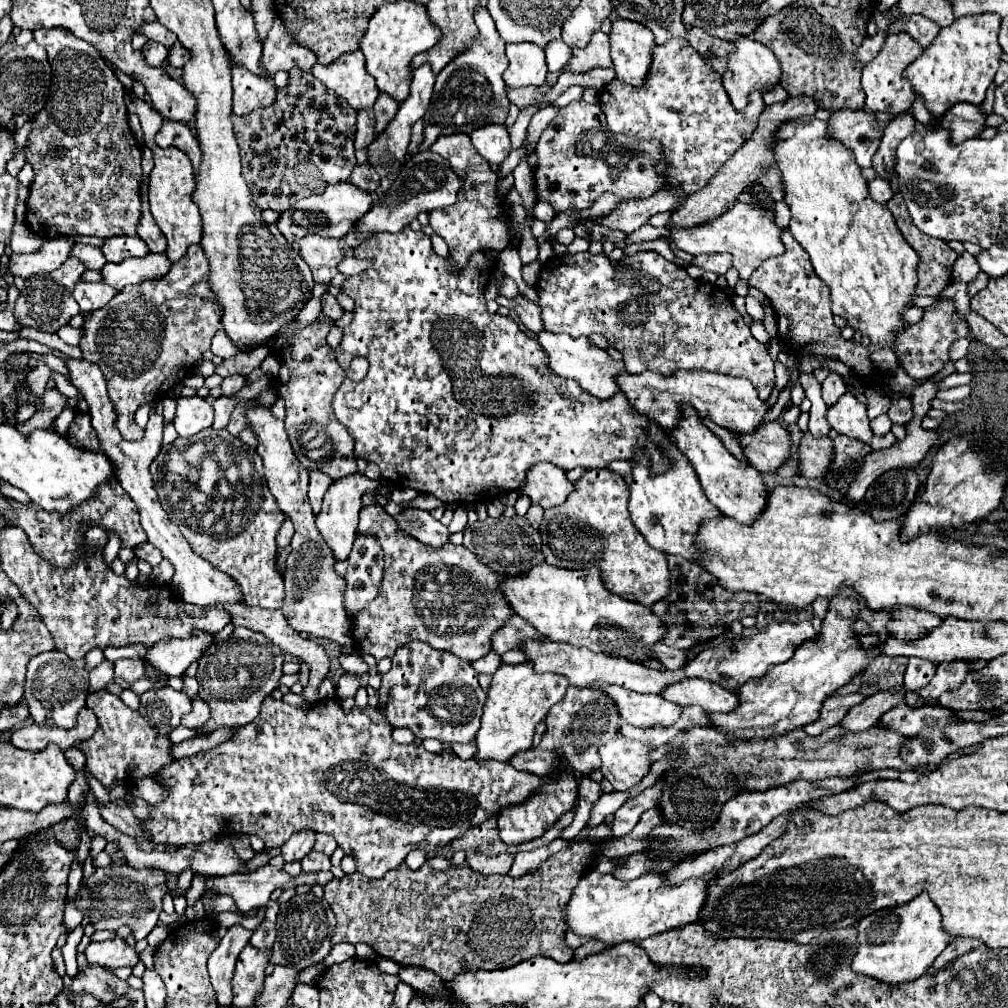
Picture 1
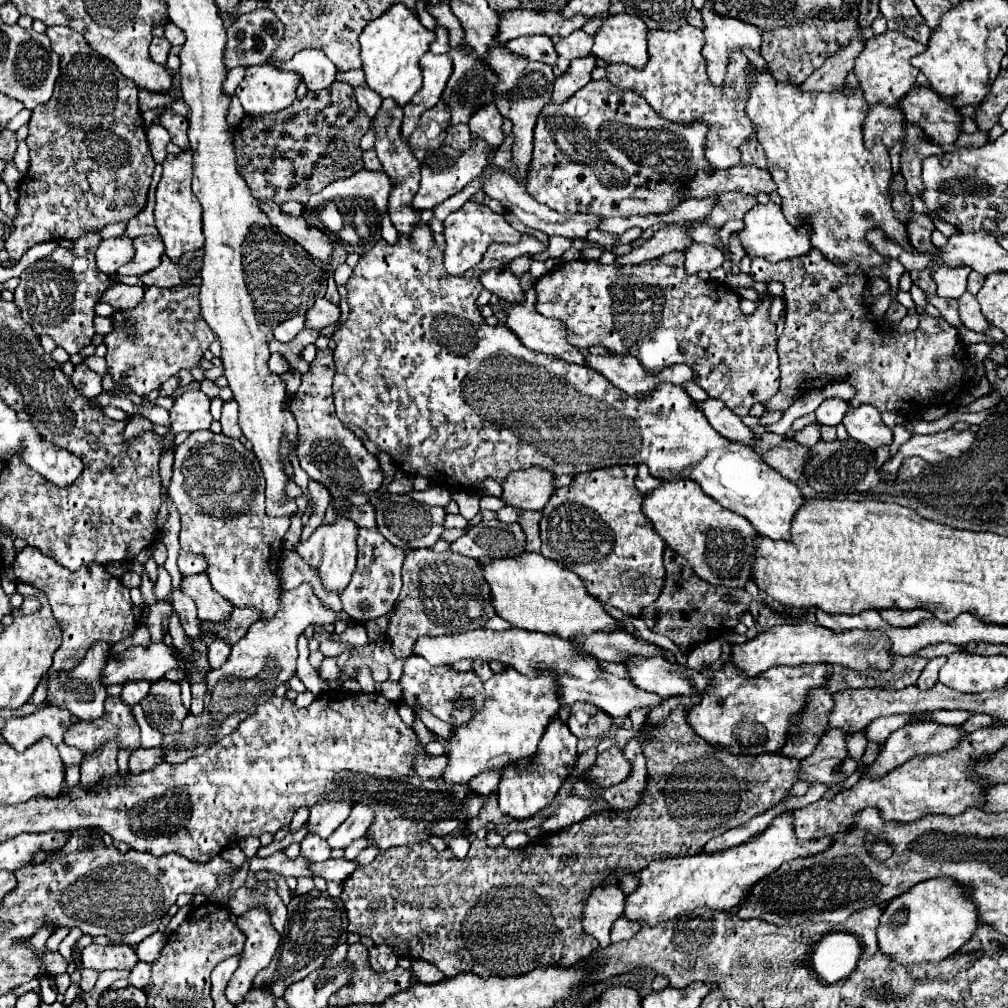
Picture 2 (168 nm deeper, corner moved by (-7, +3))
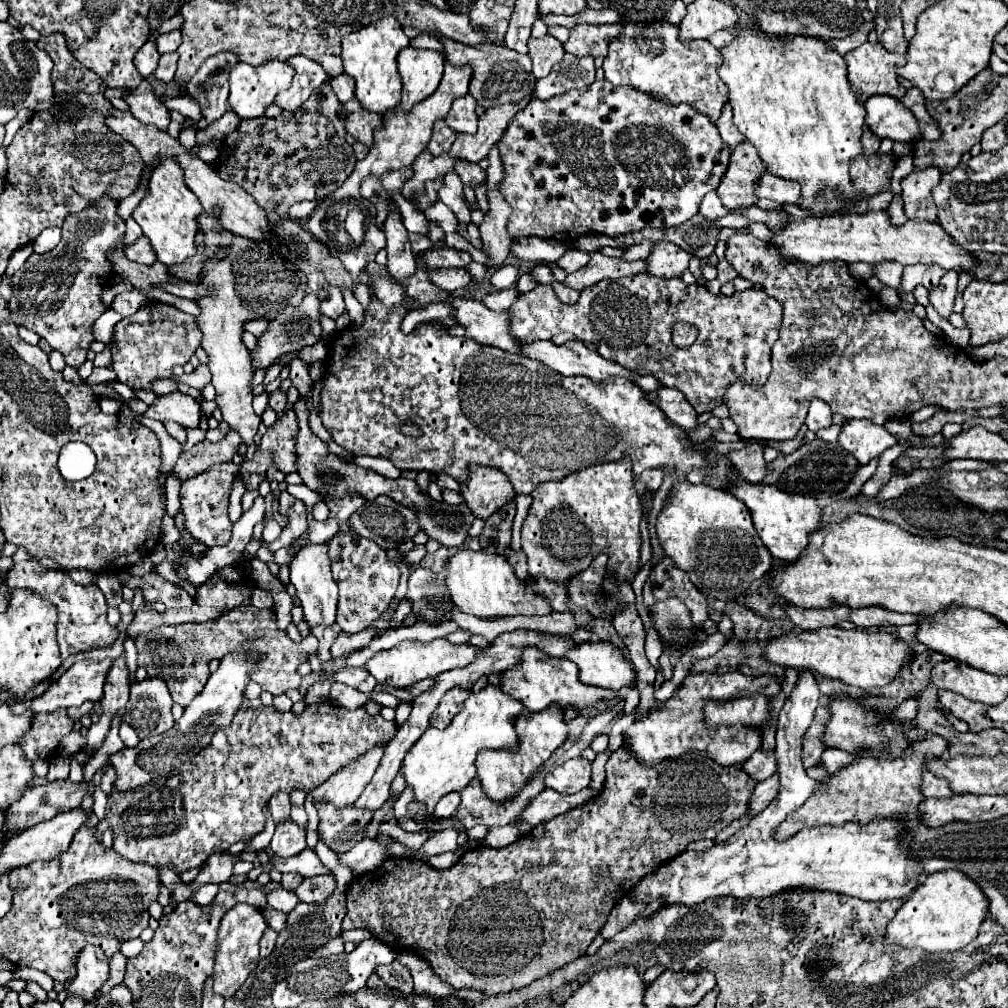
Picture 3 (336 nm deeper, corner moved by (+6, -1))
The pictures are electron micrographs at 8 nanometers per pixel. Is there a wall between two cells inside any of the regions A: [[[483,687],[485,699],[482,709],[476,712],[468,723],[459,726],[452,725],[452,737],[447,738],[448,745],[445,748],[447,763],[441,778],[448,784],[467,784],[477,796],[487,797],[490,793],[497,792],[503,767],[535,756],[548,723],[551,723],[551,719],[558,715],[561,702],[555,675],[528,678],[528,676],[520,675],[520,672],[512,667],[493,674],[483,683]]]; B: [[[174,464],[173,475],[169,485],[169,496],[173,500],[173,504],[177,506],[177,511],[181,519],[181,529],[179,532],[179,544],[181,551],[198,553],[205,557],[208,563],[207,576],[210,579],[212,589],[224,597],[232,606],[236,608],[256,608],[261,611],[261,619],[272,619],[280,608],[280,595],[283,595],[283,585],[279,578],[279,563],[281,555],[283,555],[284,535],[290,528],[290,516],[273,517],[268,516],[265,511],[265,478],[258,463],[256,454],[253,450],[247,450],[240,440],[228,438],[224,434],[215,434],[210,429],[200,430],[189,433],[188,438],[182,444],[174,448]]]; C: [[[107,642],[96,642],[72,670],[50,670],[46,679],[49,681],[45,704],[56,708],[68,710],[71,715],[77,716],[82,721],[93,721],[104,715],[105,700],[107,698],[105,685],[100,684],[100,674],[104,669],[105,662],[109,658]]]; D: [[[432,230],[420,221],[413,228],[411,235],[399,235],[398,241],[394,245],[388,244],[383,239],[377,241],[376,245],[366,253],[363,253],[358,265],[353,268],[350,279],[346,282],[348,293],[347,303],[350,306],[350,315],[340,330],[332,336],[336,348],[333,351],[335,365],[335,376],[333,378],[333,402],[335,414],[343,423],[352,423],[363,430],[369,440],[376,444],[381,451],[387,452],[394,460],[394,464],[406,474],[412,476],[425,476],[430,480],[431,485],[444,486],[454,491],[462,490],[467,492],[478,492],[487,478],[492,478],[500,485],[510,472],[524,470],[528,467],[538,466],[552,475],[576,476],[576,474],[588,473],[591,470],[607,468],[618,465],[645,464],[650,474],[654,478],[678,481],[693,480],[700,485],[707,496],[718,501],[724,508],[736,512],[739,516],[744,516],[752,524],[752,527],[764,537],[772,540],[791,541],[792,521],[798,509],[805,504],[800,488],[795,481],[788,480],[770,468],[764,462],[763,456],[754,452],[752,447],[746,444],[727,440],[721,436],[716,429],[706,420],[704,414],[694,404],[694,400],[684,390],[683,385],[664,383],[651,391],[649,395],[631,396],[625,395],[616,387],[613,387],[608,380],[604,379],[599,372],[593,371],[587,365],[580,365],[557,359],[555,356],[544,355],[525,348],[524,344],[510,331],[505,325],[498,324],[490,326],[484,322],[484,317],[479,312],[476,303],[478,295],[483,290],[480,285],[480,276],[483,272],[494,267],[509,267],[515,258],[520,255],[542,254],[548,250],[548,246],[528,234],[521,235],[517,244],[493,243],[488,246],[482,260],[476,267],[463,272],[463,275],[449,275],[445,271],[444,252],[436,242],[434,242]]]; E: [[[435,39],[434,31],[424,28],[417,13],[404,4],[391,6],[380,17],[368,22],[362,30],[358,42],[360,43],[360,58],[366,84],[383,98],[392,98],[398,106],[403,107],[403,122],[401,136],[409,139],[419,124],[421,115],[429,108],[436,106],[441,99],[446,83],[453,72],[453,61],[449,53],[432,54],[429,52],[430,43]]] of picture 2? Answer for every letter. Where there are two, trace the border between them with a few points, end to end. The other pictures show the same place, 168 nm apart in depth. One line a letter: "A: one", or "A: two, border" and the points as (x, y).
A: two, border (500, 769), (493, 768), (482, 771), (474, 775), (467, 783)
B: one
C: one
D: one
E: two, border (428, 52), (426, 51), (418, 60), (422, 84), (418, 91), (402, 106)

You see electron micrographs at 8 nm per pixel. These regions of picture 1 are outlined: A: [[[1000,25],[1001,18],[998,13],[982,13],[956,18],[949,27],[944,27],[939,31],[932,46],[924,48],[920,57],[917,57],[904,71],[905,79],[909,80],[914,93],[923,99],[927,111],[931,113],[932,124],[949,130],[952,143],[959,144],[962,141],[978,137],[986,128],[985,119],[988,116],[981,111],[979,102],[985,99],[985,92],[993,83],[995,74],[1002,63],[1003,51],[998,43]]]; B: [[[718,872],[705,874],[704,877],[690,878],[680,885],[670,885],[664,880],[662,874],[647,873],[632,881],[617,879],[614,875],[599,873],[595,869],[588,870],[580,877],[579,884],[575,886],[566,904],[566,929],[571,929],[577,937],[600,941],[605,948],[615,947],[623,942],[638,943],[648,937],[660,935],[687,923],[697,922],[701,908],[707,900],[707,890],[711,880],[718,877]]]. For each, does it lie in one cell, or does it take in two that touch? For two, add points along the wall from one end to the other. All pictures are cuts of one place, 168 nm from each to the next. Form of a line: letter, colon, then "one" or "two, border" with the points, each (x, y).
A: two, border (978, 102), (974, 100), (957, 102), (940, 117), (933, 119)
B: one

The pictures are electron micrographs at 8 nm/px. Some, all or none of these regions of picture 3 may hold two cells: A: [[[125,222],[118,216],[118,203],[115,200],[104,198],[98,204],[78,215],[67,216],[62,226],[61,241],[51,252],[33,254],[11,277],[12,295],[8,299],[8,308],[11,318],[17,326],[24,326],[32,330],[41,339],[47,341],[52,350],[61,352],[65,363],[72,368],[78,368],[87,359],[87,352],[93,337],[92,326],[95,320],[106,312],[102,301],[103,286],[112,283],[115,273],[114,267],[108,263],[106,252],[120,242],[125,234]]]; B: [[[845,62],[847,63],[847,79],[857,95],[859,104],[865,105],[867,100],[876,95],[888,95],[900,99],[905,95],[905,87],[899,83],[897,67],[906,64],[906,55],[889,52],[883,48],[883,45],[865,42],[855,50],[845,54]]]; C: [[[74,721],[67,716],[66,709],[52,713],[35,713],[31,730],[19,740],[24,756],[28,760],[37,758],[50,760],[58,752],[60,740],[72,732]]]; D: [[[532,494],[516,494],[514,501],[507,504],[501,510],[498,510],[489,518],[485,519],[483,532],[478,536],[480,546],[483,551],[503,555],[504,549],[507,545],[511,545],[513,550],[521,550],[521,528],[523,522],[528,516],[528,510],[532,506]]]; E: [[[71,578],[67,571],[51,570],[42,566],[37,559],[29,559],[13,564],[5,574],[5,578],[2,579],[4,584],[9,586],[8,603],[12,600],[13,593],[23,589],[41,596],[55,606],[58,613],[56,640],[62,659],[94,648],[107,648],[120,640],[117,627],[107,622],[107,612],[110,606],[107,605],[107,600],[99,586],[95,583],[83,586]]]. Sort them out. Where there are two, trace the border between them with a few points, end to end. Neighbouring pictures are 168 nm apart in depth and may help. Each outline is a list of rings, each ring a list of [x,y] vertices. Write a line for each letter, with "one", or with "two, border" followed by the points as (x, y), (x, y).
A: one
B: one
C: one
D: two, border (514, 501), (515, 512), (510, 525), (510, 544)
E: one

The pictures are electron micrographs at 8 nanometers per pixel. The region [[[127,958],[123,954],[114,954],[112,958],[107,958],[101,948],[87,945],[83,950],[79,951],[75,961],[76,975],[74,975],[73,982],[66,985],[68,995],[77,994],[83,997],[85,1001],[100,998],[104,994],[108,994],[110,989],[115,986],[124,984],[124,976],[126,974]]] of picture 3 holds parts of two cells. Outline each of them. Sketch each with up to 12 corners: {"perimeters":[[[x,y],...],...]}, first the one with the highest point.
{"perimeters":[[[87,945],[75,961],[68,995],[93,1000],[110,975],[109,958]],[[114,954],[109,959],[110,975],[93,999],[124,984],[127,958]]]}

